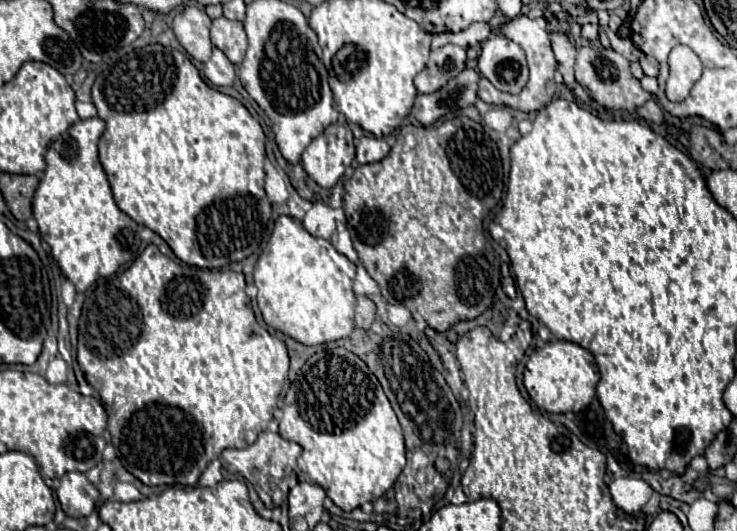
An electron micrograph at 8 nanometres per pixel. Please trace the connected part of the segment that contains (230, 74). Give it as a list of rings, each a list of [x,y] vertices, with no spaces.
[[[217,47],[213,49],[211,59],[205,63],[205,71],[203,73],[217,87],[219,85],[233,85],[233,81],[235,81],[235,65]]]

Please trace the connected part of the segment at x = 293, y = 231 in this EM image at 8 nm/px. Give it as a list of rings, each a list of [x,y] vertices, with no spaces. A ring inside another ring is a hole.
[[[281,215],[275,221],[273,235],[267,247],[261,251],[255,265],[255,285],[259,289],[257,303],[263,321],[269,327],[293,337],[303,345],[321,345],[345,339],[353,331],[353,311],[355,311],[355,295],[351,289],[353,279],[355,279],[355,265],[345,255],[339,255],[329,241],[313,237],[309,231],[305,231],[305,227],[297,219]]]

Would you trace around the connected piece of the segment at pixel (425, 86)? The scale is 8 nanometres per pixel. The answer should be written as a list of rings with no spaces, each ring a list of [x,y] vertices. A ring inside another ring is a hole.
[[[443,45],[431,51],[431,57],[423,71],[415,77],[419,93],[433,93],[441,89],[449,79],[457,77],[465,69],[465,49],[457,45]]]

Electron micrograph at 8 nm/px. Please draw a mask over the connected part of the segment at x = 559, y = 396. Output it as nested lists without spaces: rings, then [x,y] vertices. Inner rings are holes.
[[[551,339],[543,349],[535,351],[525,367],[525,389],[533,403],[547,413],[577,413],[583,411],[595,397],[595,387],[599,383],[599,369],[593,355],[571,341]]]

